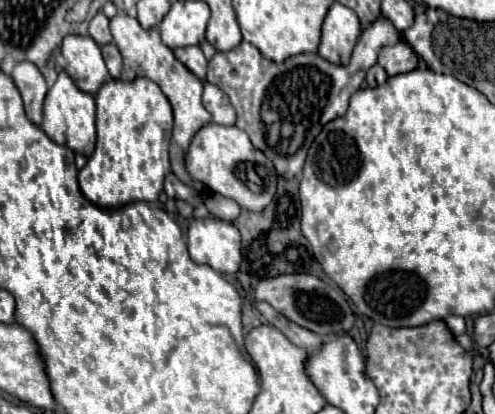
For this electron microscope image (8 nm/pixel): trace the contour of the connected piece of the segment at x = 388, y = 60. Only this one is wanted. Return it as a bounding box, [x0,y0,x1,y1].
[378,41,418,77]

